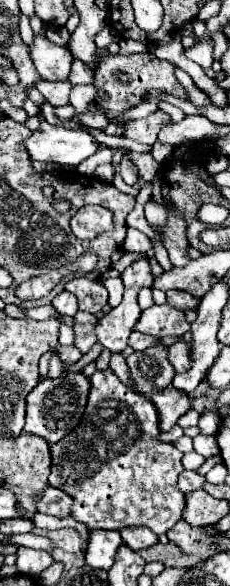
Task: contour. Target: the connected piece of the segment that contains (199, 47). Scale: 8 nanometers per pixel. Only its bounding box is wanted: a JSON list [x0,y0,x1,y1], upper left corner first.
[185,39,213,69]

